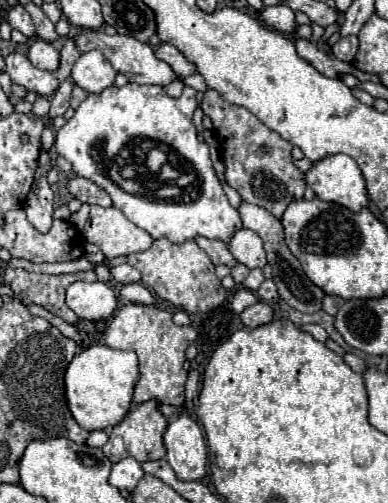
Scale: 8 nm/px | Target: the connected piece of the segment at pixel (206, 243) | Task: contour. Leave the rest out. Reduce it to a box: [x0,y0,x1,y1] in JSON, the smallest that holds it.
[195,236,235,266]

